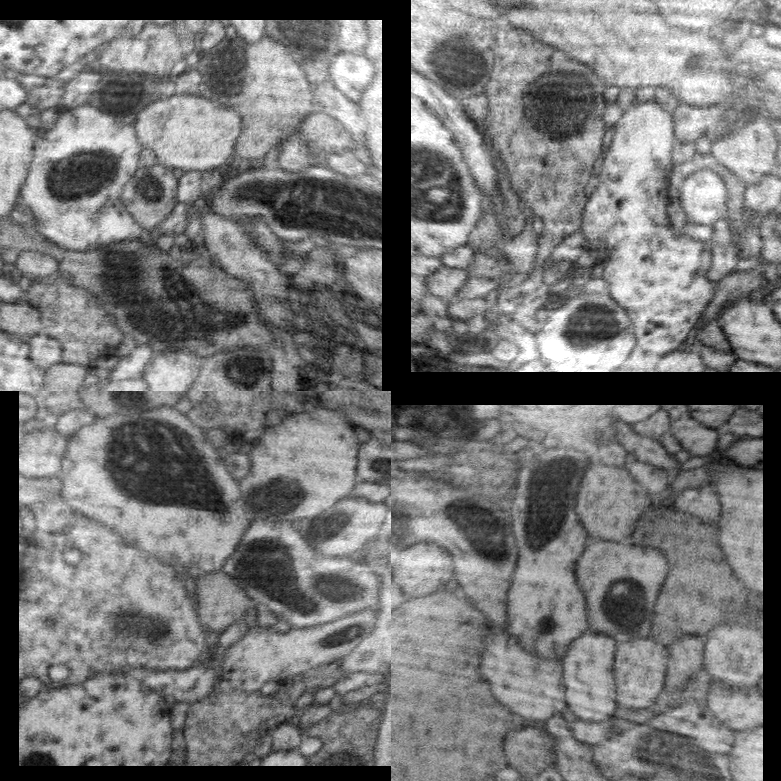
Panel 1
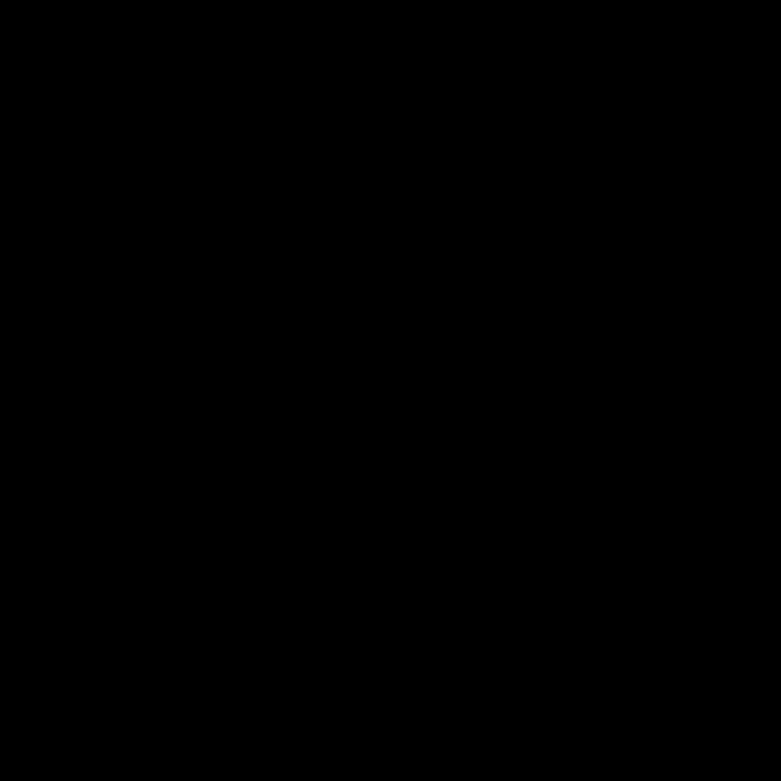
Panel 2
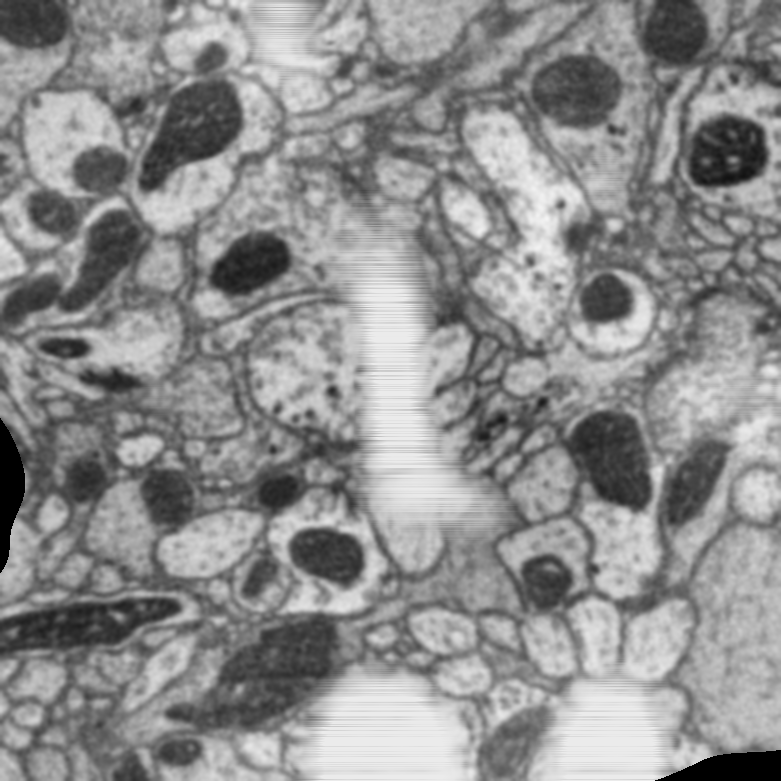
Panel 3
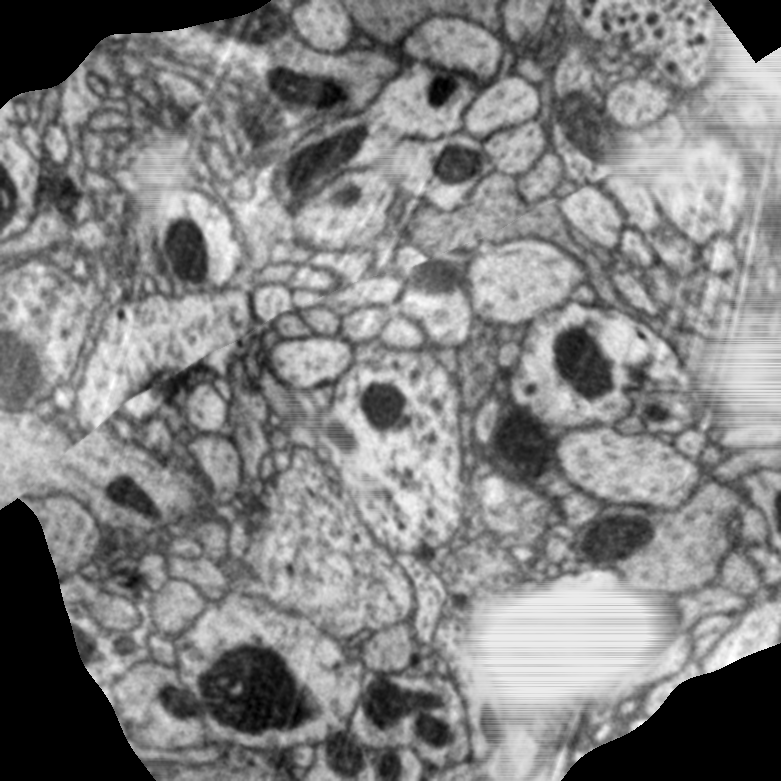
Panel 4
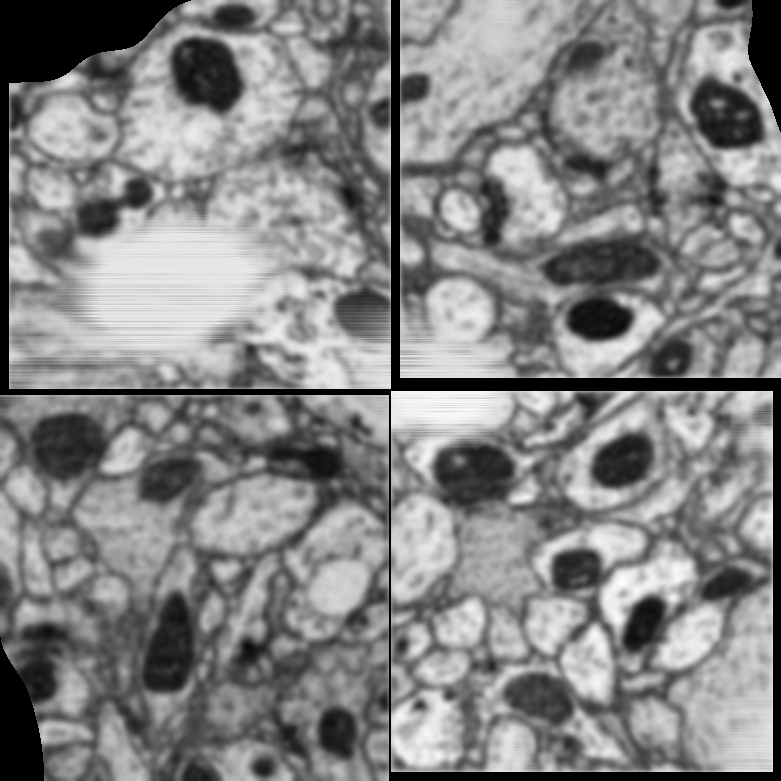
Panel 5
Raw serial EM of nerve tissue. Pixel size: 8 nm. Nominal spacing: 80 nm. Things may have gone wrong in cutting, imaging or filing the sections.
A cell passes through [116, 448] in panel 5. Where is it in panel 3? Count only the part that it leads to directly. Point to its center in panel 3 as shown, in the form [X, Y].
[136, 451]

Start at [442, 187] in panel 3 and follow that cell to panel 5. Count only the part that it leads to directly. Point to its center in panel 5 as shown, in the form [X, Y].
[461, 210]

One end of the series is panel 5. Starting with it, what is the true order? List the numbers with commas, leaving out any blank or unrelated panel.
5, 4, 1, 3

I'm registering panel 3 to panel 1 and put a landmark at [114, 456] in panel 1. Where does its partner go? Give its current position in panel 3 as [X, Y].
[238, 104]

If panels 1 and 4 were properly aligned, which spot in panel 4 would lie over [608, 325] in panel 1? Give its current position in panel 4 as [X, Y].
[191, 271]

